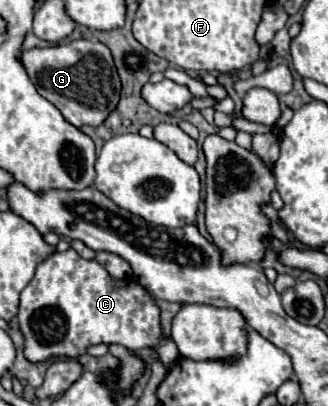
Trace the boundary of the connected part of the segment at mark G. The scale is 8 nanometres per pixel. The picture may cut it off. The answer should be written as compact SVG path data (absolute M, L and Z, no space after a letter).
M71 41L53 47L35 47L21 53L21 63L41 97L51 101L67 123L75 127L101 125L121 99L121 79L111 51L101 41Z

